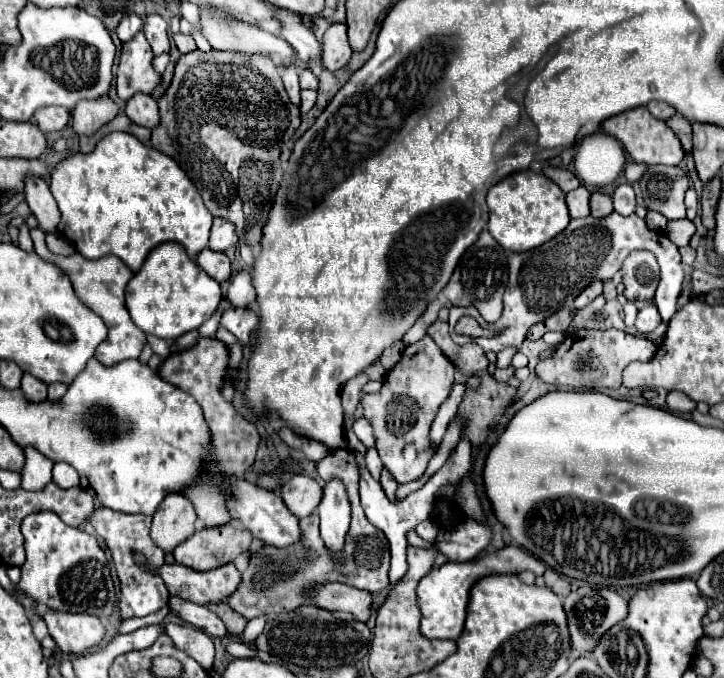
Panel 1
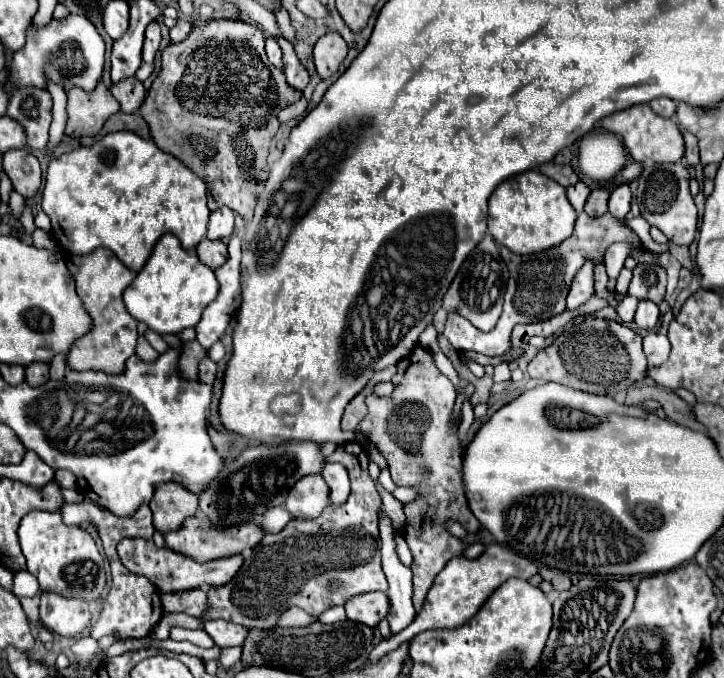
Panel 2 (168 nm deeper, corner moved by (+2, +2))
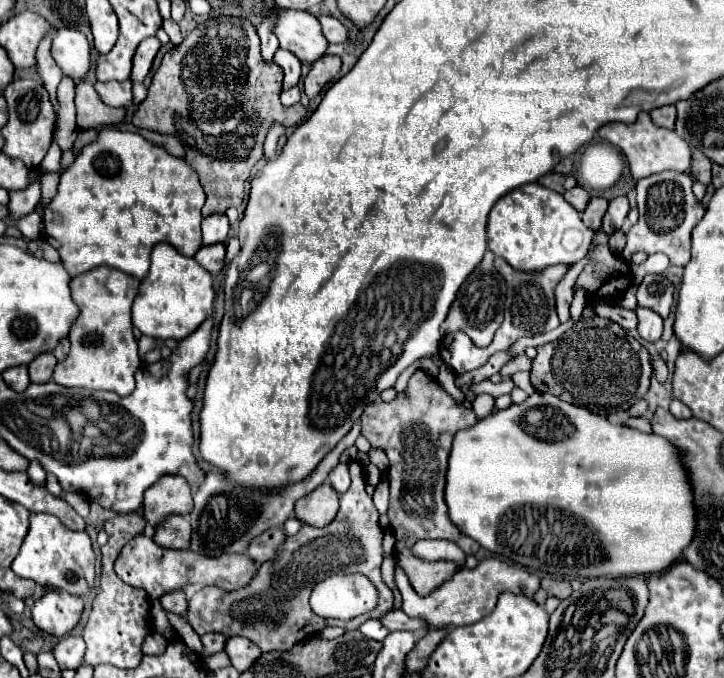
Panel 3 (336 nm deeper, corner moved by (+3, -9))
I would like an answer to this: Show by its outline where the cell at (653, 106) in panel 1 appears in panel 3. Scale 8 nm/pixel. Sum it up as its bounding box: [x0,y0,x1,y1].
[650,105,676,129]

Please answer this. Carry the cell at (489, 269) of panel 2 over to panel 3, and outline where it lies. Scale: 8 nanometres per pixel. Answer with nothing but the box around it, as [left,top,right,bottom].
[442,251,506,347]

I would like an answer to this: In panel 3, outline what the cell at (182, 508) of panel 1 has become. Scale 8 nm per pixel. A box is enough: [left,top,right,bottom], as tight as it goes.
[144,475,192,525]

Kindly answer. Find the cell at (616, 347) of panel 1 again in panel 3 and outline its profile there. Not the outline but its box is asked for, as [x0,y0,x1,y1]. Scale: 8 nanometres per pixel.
[532,317,652,417]

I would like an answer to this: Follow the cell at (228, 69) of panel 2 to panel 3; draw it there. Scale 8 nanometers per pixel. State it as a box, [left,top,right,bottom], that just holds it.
[132,17,306,215]

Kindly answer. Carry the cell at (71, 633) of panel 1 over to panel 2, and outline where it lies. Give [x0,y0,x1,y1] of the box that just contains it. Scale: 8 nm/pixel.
[39,592,91,636]

